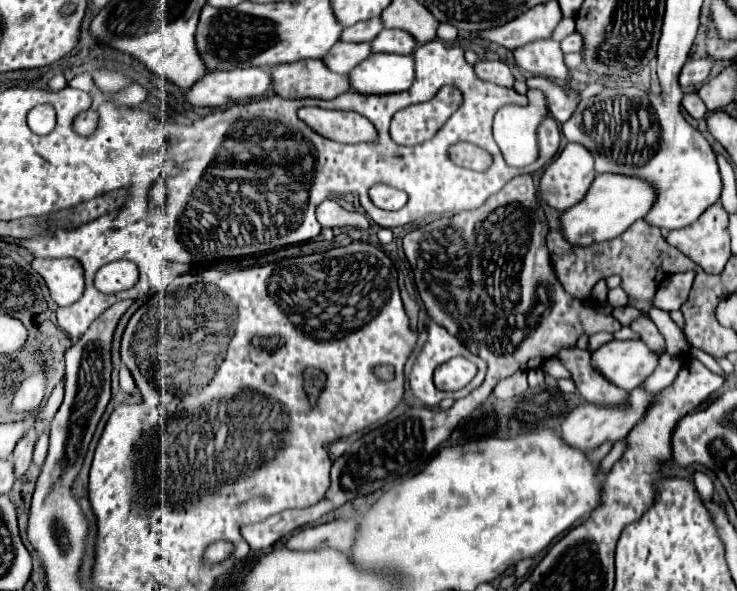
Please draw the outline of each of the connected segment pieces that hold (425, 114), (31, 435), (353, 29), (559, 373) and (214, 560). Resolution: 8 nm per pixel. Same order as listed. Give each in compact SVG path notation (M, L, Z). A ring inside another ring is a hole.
M443 86L435 98L399 110L391 120L391 138L397 144L413 146L429 140L447 118L459 108L461 94L453 86Z
M29 428L25 432L25 436L17 442L15 450L13 450L13 464L15 464L15 472L17 476L25 474L29 464L31 464L31 458L33 458L33 446L37 442L37 432L35 428Z
M381 18L363 20L359 24L353 24L353 26L345 28L341 40L347 40L347 42L371 42L383 28L385 26L383 26Z
M551 358L551 360L547 360L545 364L547 364L547 366L543 368L543 372L545 372L545 374L549 374L549 376L553 376L555 380L561 380L561 378L571 378L571 372L569 372L569 370L567 370L567 368L565 368L565 366L557 360L557 358L555 358L555 360Z
M225 540L213 542L213 544L209 544L209 548L203 554L203 562L205 562L205 566L217 566L223 560L227 560L227 556L231 556L233 550L235 550L235 546L231 542L225 542Z

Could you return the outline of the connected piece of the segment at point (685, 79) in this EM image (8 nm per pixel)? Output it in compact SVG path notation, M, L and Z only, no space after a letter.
M689 60L679 76L679 84L683 90L697 90L709 76L709 70L713 66L713 60Z

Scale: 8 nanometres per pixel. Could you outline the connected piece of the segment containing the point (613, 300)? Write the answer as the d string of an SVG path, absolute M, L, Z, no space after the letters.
M615 288L615 290L609 290L607 302L609 302L609 306L617 308L617 306L627 306L627 304L629 304L629 298L627 298L627 294L623 292L623 288Z

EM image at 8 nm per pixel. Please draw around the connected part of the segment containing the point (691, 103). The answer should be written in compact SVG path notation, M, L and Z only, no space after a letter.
M697 92L685 94L685 98L683 98L683 108L685 108L693 118L703 118L705 112L707 112L707 108L705 108L705 104L699 100Z

